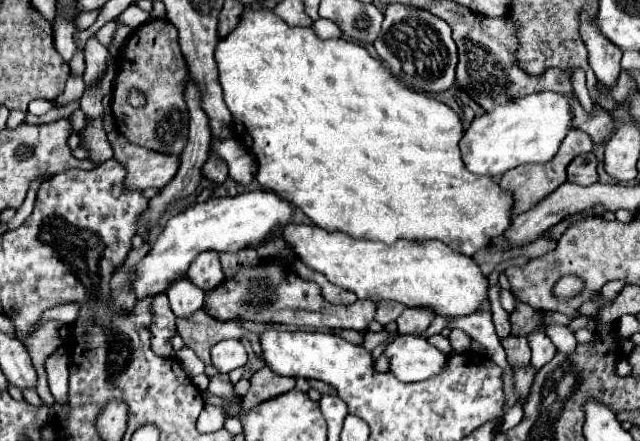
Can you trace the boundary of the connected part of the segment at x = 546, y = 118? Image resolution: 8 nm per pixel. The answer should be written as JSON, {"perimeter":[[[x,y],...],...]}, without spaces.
{"perimeter":[[[543,91],[475,117],[469,129],[465,129],[459,149],[463,163],[471,173],[501,177],[505,171],[517,165],[549,161],[557,153],[563,135],[567,135],[567,129],[571,129],[569,101],[559,93]]]}

